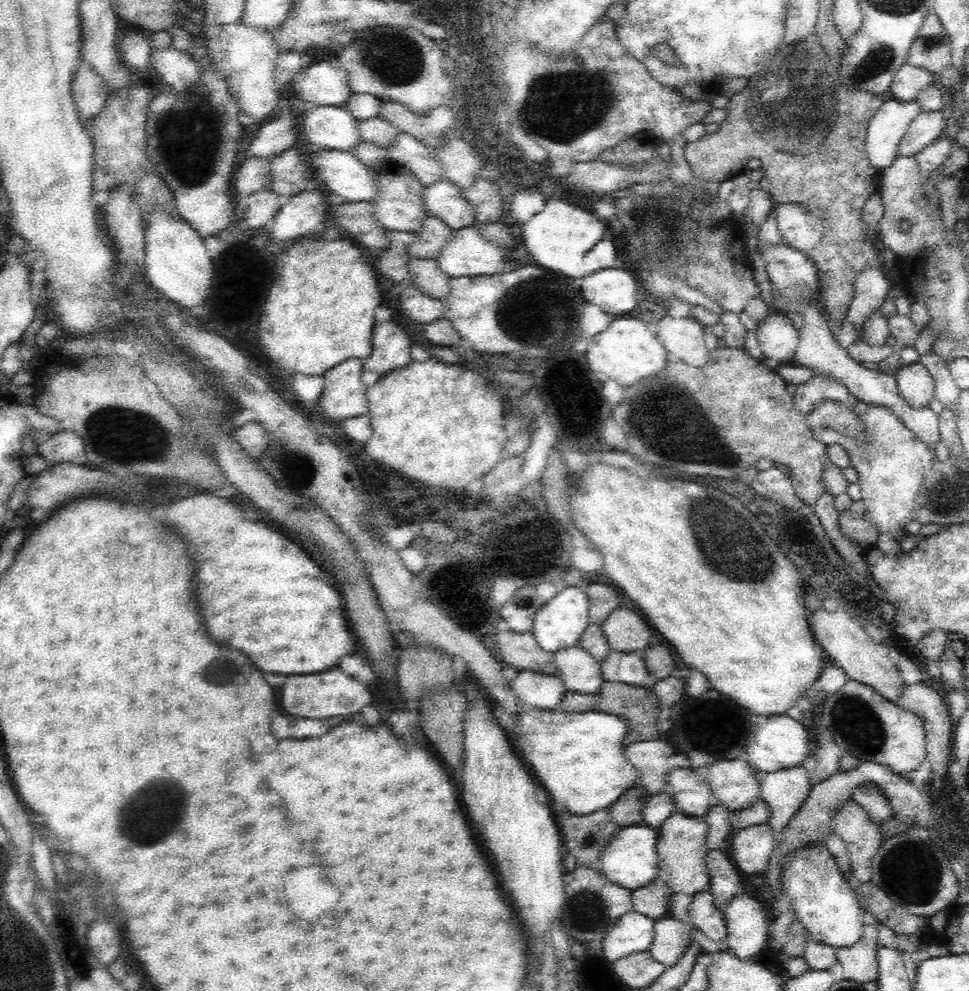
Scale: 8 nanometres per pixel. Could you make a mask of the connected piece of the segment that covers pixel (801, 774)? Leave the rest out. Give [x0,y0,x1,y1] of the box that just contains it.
[762,766,812,832]

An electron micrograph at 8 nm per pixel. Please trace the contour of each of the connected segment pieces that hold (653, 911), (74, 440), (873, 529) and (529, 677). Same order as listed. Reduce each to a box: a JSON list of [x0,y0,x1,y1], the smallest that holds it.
[[632,878,672,920],[38,430,86,464],[840,500,880,552],[512,672,566,714]]

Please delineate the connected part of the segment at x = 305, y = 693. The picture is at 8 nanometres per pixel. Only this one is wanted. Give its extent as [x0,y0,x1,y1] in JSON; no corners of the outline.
[280,672,372,720]

